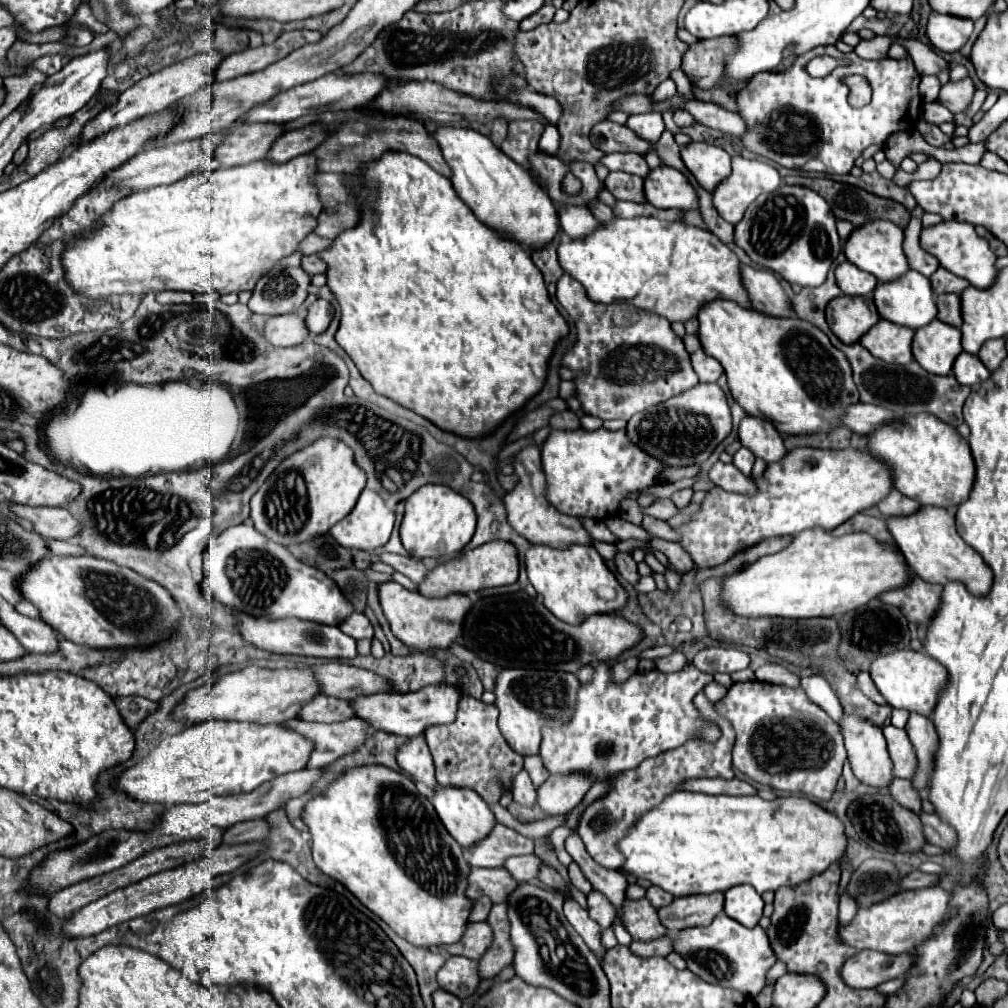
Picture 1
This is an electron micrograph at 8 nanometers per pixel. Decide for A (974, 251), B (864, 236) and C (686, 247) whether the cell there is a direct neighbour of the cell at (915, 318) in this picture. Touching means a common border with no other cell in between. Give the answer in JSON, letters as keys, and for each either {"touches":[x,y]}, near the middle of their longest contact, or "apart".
{"A":"apart","B":{"touches":[894,279]},"C":"apart"}

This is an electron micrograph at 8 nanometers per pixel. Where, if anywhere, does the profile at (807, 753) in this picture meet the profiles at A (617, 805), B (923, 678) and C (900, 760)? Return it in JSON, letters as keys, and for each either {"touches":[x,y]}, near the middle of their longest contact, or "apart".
{"A":{"touches":[734,731]},"B":"apart","C":"apart"}

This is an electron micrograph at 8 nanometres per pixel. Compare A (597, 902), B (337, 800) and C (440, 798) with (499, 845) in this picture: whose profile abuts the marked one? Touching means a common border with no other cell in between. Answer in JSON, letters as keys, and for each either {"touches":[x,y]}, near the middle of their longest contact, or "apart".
{"A":"apart","B":{"touches":[466,858]},"C":{"touches":[482,840]}}

